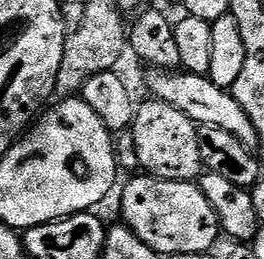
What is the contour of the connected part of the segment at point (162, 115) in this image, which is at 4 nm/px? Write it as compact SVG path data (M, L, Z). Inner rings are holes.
M155 97L149 100L149 103L141 102L137 106L136 120L130 128L134 133L140 167L156 179L183 183L199 180L204 162L198 149L197 124L186 117L182 109Z

